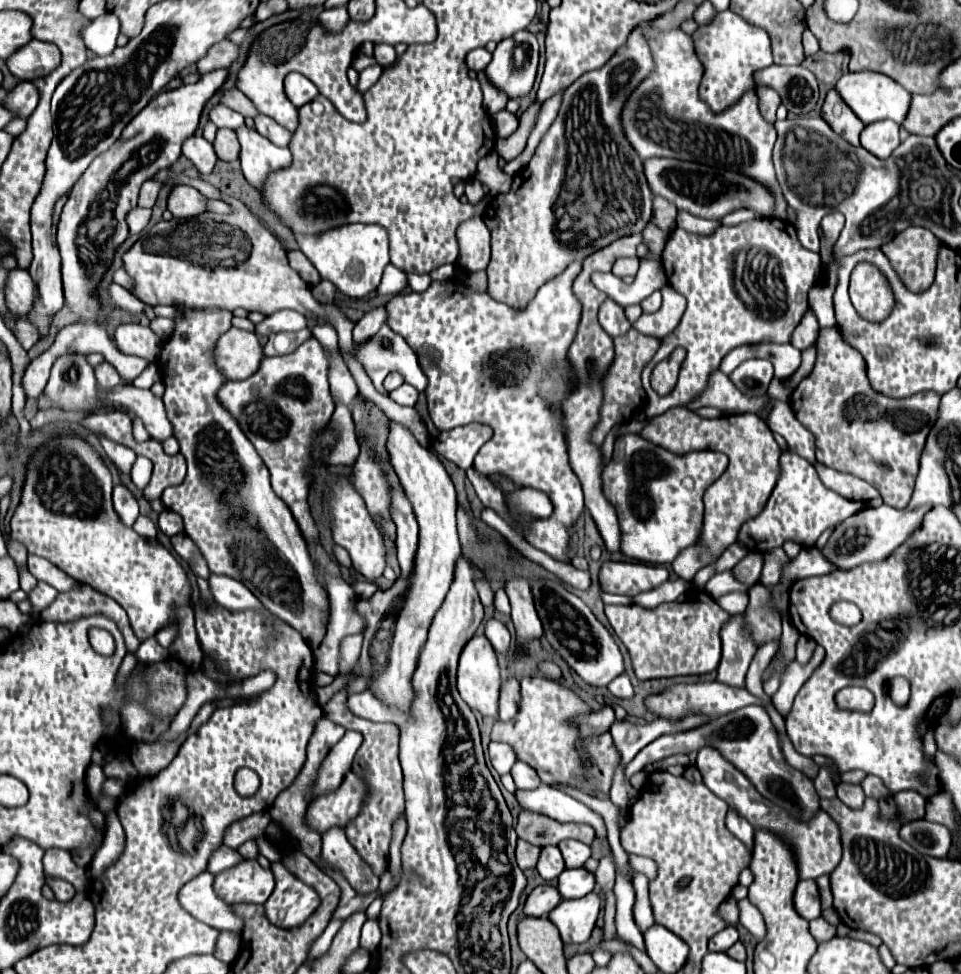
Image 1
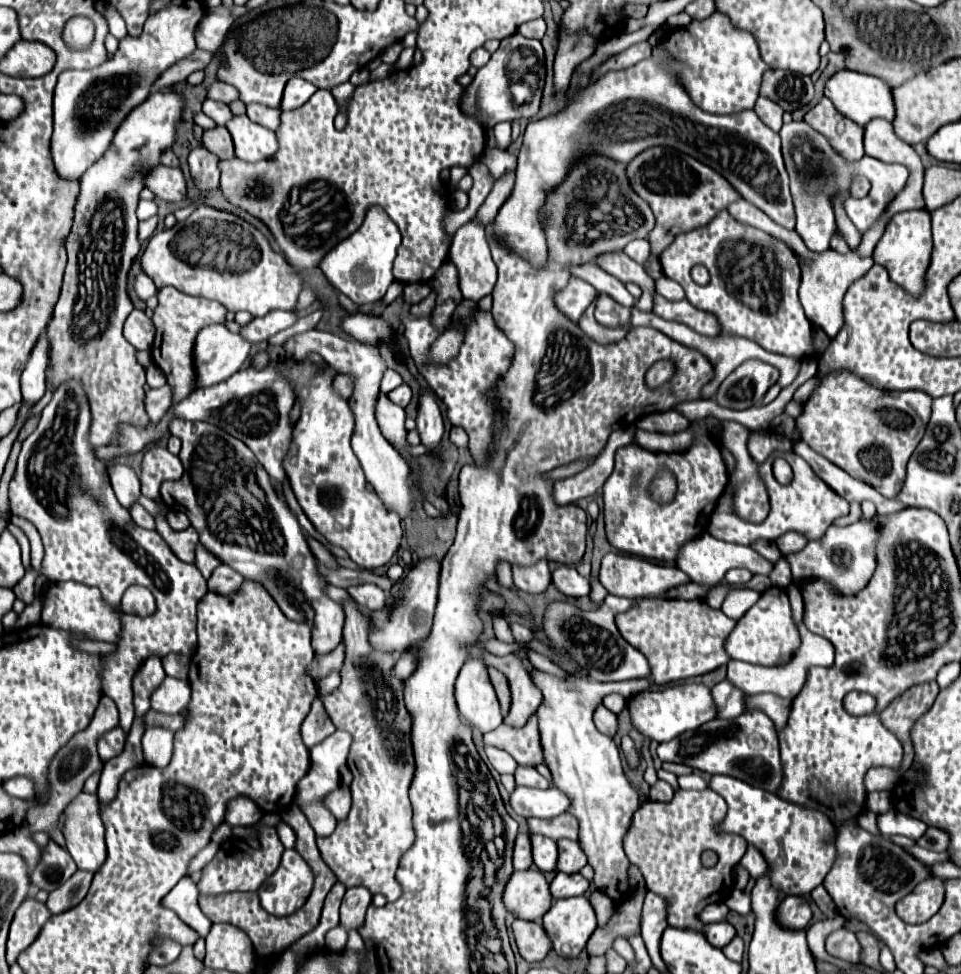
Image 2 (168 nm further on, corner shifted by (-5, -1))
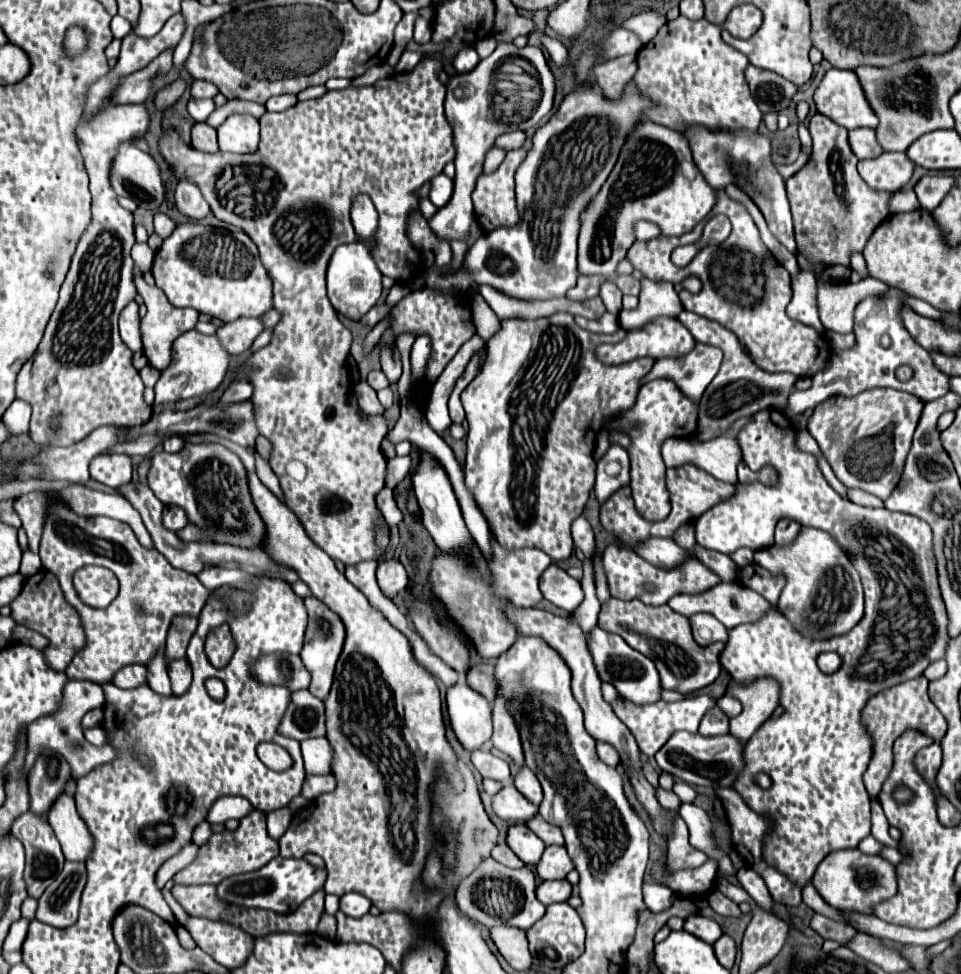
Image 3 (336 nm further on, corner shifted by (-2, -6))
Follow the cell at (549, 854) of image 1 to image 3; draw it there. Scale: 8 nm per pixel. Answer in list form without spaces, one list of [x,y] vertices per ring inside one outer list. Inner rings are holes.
[[[526,824],[510,826],[506,842],[524,864],[534,864],[534,866],[540,862],[546,848],[544,842]]]

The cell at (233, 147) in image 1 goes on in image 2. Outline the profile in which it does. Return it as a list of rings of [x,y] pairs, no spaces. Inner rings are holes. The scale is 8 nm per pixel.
[[[213,127],[213,129],[207,129],[203,131],[203,137],[201,137],[203,145],[213,153],[217,155],[219,159],[231,159],[235,153],[233,153],[233,141],[231,141],[231,135],[225,127]]]

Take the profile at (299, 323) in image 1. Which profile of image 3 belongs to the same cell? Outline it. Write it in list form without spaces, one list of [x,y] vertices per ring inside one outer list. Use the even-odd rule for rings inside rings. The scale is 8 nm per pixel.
[[[236,320],[226,322],[218,328],[216,336],[220,342],[224,342],[224,348],[228,348],[230,354],[244,354],[252,348],[252,342],[258,338],[258,334],[264,330],[262,320]]]

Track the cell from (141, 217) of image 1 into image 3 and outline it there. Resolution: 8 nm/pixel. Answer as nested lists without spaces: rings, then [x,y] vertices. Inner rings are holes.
[[[142,242],[142,244],[134,244],[132,248],[132,258],[136,262],[136,266],[142,270],[142,272],[148,272],[152,268],[152,258],[154,258],[154,250]]]

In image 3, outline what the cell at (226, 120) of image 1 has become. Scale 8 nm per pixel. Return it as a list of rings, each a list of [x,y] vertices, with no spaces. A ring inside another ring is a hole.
[[[190,98],[188,102],[188,112],[190,116],[196,120],[196,122],[204,122],[212,112],[214,112],[214,102],[212,100],[196,100],[196,98]]]

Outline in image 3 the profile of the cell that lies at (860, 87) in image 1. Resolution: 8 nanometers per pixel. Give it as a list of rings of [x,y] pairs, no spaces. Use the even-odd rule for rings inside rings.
[[[828,70],[814,94],[814,100],[818,112],[848,130],[878,126],[878,116],[866,100],[862,84],[852,70]]]

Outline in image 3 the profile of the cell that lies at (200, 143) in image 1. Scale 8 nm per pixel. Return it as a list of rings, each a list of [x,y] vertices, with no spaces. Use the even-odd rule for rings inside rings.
[[[180,180],[176,186],[176,206],[192,220],[202,220],[210,214],[210,206],[204,200],[200,188],[190,180]]]

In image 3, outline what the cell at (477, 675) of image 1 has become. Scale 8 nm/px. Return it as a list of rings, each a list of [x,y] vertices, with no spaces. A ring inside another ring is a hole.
[[[460,680],[448,688],[446,704],[448,704],[448,716],[454,728],[454,734],[466,750],[476,750],[492,738],[492,704],[484,700],[484,696],[474,692],[466,680]]]

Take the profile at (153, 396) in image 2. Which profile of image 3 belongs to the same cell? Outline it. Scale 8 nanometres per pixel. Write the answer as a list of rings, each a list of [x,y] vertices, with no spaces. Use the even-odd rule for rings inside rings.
[[[188,330],[172,346],[172,364],[166,370],[162,370],[162,376],[154,386],[156,392],[154,404],[158,406],[186,398],[204,398],[224,382],[228,368],[230,368],[230,354],[216,336],[206,336],[200,334],[198,330]]]

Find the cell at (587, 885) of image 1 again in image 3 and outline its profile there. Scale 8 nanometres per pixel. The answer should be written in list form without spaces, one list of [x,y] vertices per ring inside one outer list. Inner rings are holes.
[[[554,880],[554,882],[542,882],[536,888],[536,896],[542,904],[554,904],[554,902],[566,902],[572,894],[572,884],[568,880]]]

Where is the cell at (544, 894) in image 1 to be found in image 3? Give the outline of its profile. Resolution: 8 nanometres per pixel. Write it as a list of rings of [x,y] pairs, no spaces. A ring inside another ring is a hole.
[[[488,858],[478,868],[478,872],[472,872],[472,876],[468,876],[464,884],[460,884],[456,898],[458,898],[458,906],[484,926],[492,928],[496,924],[508,924],[528,930],[546,912],[546,906],[536,898],[536,886],[538,886],[536,874],[528,866],[512,870]]]

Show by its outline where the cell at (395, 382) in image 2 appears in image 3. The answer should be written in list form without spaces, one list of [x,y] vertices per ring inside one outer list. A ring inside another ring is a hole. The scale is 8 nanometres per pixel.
[[[382,370],[370,372],[370,374],[368,374],[368,384],[370,384],[374,390],[382,390],[382,388],[388,388],[388,386],[390,386],[390,382],[388,382],[388,378],[384,376]]]

